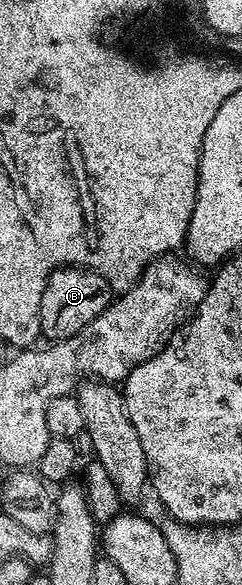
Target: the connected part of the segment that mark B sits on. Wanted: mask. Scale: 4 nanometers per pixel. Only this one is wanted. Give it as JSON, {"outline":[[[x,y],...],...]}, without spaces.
{"outline":[[[60,265],[46,281],[40,306],[40,333],[45,340],[59,341],[74,337],[112,304],[114,292],[96,271],[79,265]]]}

